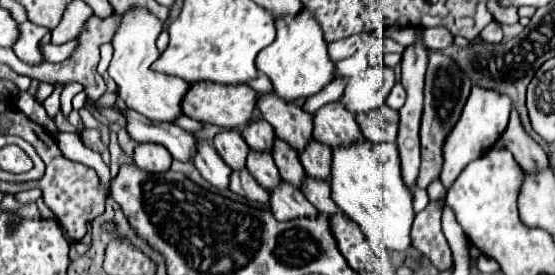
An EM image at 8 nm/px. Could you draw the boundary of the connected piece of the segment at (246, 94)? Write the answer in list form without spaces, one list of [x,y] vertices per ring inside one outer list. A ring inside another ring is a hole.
[[[197,83],[191,85],[189,93],[183,99],[183,113],[191,119],[199,119],[203,123],[213,123],[225,129],[235,129],[251,121],[257,103],[257,93],[249,85],[233,85],[221,87],[217,83]]]

